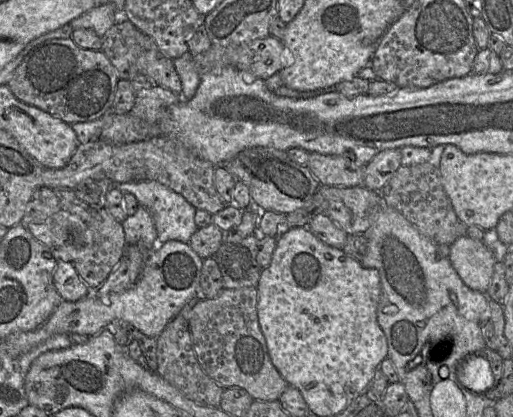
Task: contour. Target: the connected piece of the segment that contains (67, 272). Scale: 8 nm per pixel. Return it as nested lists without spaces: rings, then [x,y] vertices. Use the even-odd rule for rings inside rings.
[[[57,261],[53,284],[63,301],[75,302],[91,292],[71,262]]]

